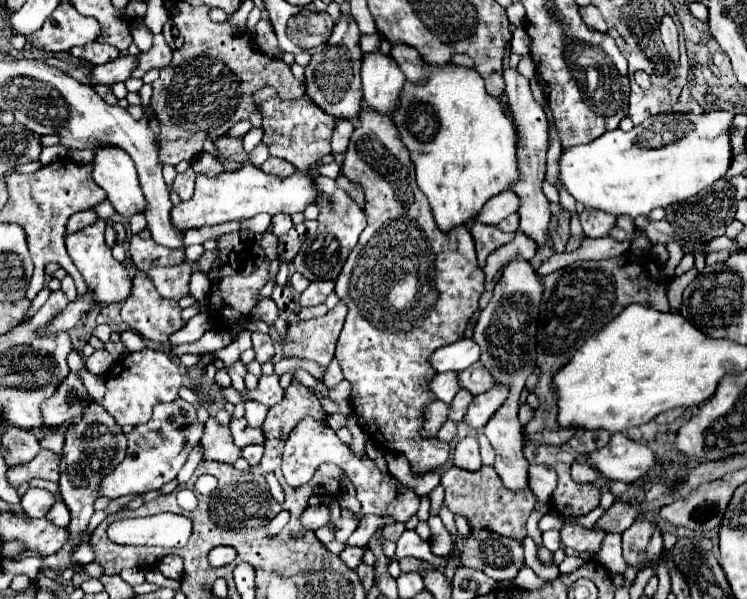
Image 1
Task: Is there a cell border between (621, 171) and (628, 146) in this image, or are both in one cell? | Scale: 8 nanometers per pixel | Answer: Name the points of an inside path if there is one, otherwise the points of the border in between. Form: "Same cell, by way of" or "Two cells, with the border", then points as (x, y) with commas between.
Same cell, by way of (614, 154)

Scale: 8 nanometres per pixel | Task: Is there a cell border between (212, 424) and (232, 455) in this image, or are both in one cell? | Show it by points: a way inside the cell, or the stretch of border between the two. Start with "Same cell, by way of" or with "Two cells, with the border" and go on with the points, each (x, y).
Same cell, by way of (219, 440)

